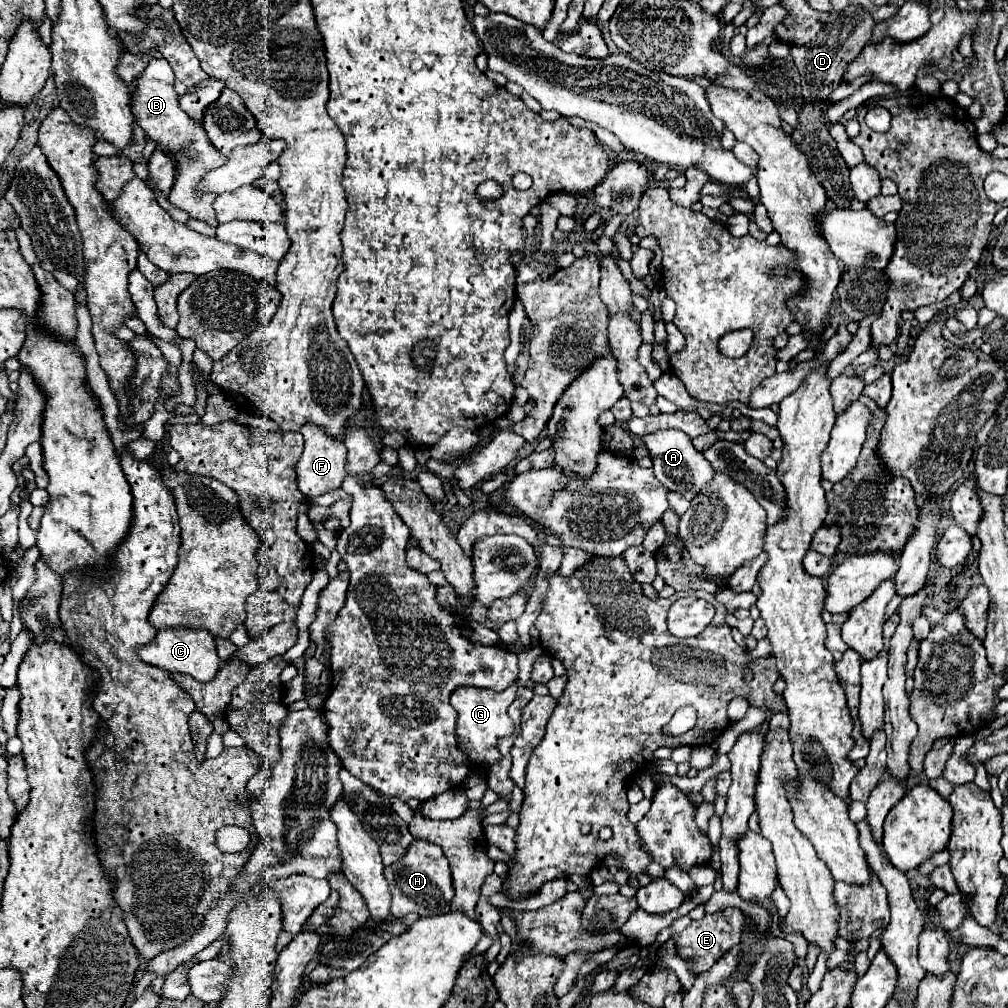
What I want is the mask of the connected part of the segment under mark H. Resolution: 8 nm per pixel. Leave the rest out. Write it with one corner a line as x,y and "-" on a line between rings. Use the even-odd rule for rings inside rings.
413,840
397,862
385,868
385,878
391,886
391,912
401,918
403,914
417,912
419,916
437,916
449,912
451,898
453,898
453,884
447,858
439,846
433,846
425,840

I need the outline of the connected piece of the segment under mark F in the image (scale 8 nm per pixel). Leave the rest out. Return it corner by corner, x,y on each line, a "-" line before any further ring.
311,422
301,426
301,434
305,438
305,450
297,462
297,484
299,484
299,490
309,496
309,498
315,498
331,488
339,488
343,478
345,478
345,456
347,456
347,450
345,450
345,444
343,440
339,438
333,438
329,434
325,434
321,430
321,426
313,426

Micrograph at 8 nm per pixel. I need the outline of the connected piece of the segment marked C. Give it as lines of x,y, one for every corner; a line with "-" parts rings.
185,628
159,630
155,640
147,646
141,646
141,650
137,650
137,654
143,662
147,662
151,666
157,666
167,672
185,672
203,684
211,682
211,678
215,678
217,670
221,668
221,658
217,654
215,638
205,630
185,630

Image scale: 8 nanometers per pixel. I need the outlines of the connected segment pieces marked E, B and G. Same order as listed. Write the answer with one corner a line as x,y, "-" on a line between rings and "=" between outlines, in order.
725,908
715,914
705,914
701,920
691,922
691,926
685,928
681,936
677,936
677,952
691,966
691,974
703,974
713,966
713,962
717,962
725,952
739,944
745,926
747,918
739,908
=
153,58
145,72
137,78
137,90
135,90
135,102
133,102
133,114
137,116
139,126
147,132
147,138
153,140
159,150
169,150
169,154
173,154
173,158
177,158
177,178
175,184
171,188
169,194
169,202
181,210
185,210
191,218
207,222
209,226
217,226
217,218
215,218
215,210
213,210
213,202
217,198
217,194
201,194
201,190
197,192
197,184
201,182
201,178
221,166
221,162
225,162
225,154
221,154
219,150
213,150
213,144
207,140
207,134
203,130
203,126
199,122
193,122
193,118
189,118
177,102
177,92
173,90
173,70
169,66
169,62
165,62
163,58
=
513,682
503,692
495,692
495,690
487,690
487,688
475,688
475,686
471,686
471,688
459,686
451,694
451,706
459,714
459,718
457,718
457,742
459,742
461,752
465,752
467,758
475,766
493,766
501,758
495,744
497,744
497,738
509,736
513,732
513,722
507,716
507,708
515,698
515,692
517,692
517,682

